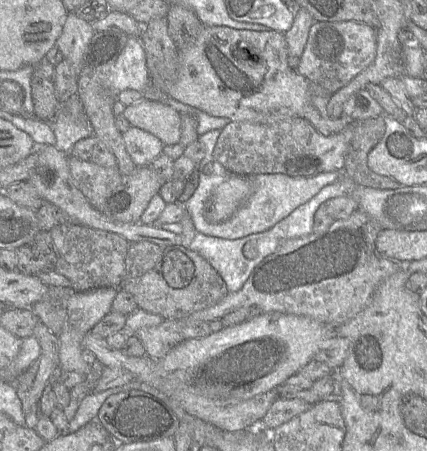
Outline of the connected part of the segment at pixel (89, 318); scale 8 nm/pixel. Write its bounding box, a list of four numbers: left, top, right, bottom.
[58,287,117,377]

